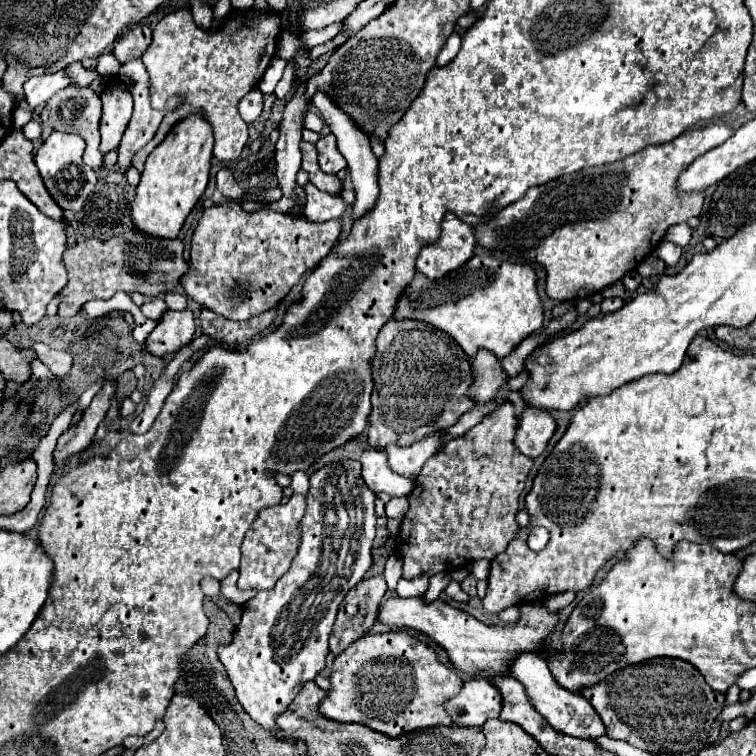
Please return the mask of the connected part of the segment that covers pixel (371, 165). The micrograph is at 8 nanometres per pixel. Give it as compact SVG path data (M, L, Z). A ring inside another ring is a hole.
M316 92L316 94L312 96L312 104L314 104L314 108L318 110L318 114L322 116L322 120L330 126L330 132L336 136L338 150L342 152L342 156L344 156L346 162L348 162L350 176L352 176L354 190L356 190L356 202L354 202L354 212L352 212L352 216L354 216L354 218L360 218L364 212L368 212L368 210L374 206L374 202L376 202L376 198L378 198L378 190L380 190L380 188L378 188L378 164L376 164L378 160L376 160L372 148L370 148L368 134L366 134L362 128L358 128L356 122L354 122L348 114L344 114L344 112L336 106L336 102L334 102L332 98L326 96L326 92Z

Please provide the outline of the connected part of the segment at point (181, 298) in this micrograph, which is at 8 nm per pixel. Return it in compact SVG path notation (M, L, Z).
M168 292L168 294L164 296L164 302L166 302L166 306L168 306L170 310L182 310L182 308L188 306L186 294L178 294L178 292Z

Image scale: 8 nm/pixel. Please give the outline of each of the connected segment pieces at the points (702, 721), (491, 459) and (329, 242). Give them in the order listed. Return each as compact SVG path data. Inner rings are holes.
M654 658L626 666L602 682L580 690L580 694L602 718L606 736L656 754L700 752L712 746L712 724L726 706L724 694L714 692L692 664L676 658Z
M506 402L500 408L496 408L496 412L486 416L480 424L470 428L462 438L450 440L442 452L434 454L424 464L420 476L416 478L412 494L408 494L410 508L402 520L394 544L398 556L402 558L406 580L412 580L422 574L434 576L440 572L452 572L480 558L492 560L494 556L504 552L510 540L516 538L518 530L522 530L516 520L520 508L518 498L524 490L526 478L534 462L514 446L514 434L516 434L514 406Z
M236 200L214 204L204 210L204 216L200 218L194 230L190 250L190 262L194 268L192 274L186 274L182 278L182 286L194 302L208 306L208 310L228 320L248 320L282 302L286 294L300 282L300 278L332 250L340 234L342 234L342 220L310 222L306 216L282 214L270 208L248 212Z

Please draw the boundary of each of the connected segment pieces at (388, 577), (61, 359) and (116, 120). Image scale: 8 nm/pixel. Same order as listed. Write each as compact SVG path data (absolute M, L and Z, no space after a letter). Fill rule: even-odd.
M392 554L392 556L386 560L386 570L384 570L384 577L388 590L390 592L394 592L398 580L402 578L402 566L400 566L400 558L396 558L396 554Z
M34 344L34 350L36 350L40 362L44 362L52 370L52 374L56 374L60 378L68 376L70 368L74 364L74 356L68 350L52 350L46 344Z
M112 80L108 82L100 98L104 104L104 114L100 122L100 134L102 134L100 152L106 154L118 148L120 138L128 126L128 118L132 116L132 94L128 94L128 90L120 80Z

